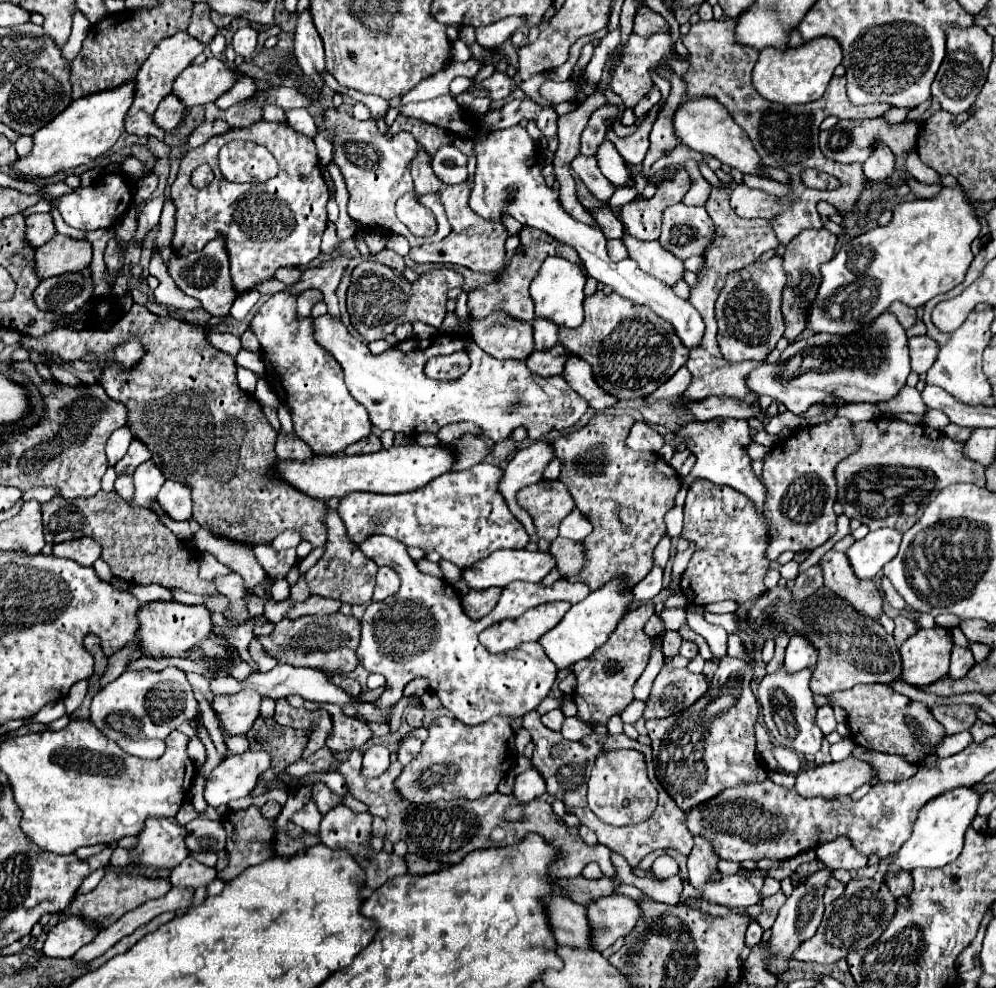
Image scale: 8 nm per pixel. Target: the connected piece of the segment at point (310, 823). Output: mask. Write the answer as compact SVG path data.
M309 800L299 812L295 812L295 814L291 816L291 822L299 824L307 834L317 836L317 834L319 834L319 822L321 822L321 818L323 818L323 816L321 816L321 812L317 810L315 802Z

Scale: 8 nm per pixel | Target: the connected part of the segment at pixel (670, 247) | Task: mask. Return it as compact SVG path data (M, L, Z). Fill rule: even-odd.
M675 204L663 212L661 246L681 260L703 256L711 246L715 226L703 206Z

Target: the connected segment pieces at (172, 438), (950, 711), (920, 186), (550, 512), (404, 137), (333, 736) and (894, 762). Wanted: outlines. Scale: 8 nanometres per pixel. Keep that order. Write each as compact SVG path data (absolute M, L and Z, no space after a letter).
M133 304L127 314L123 314L117 324L109 330L67 330L57 328L43 338L23 336L21 346L27 350L35 350L39 354L57 354L65 362L77 362L87 358L87 354L95 354L95 358L105 358L105 352L111 346L119 346L119 342L127 342L131 334L139 334L143 338L143 346L147 346L147 354L139 360L135 370L103 370L99 382L105 388L107 396L115 402L121 402L127 408L127 426L139 442L143 442L151 450L151 460L167 480L183 482L191 488L193 500L193 518L201 526L209 526L213 534L221 538L231 538L235 542L243 542L247 546L271 544L271 540L283 530L299 530L305 540L313 546L323 546L327 542L327 526L325 514L327 506L321 500L309 498L297 492L287 482L281 482L271 474L271 466L277 460L275 454L275 438L277 432L271 428L259 404L251 394L245 394L237 384L237 366L233 358L217 348L213 348L201 330L201 326L181 322L171 316L151 314L145 306Z
M935 706L931 712L945 726L947 736L951 736L973 726L973 722L977 720L975 710L975 706Z
M910 178L906 180L906 184L909 186L911 192L919 198L930 198L938 194L941 190L941 184L925 184L920 181Z
M539 480L525 486L517 494L517 502L531 514L539 538L549 542L559 536L561 520L575 508L569 490L559 480Z
M325 110L323 114L323 124L325 130L329 132L331 140L333 140L333 160L335 164L341 168L347 190L349 190L349 216L359 222L365 224L365 228L373 234L401 234L409 240L411 246L423 246L429 242L439 242L443 240L449 232L451 232L451 224L447 222L443 204L439 202L437 194L425 194L419 198L419 202L429 208L435 214L437 220L437 232L429 238L415 238L407 226L403 226L397 216L395 216L395 202L399 196L403 196L405 192L413 190L413 180L409 174L409 166L411 160L415 158L415 154L419 152L419 144L413 138L413 134L409 132L397 132L393 136L385 136L379 132L375 120L357 120L347 112L341 110Z
M289 695L286 700L291 706L298 709L305 708L310 712L318 710L329 712L329 716L333 720L333 730L327 736L327 744L325 746L329 750L333 750L333 754L359 750L371 738L371 730L369 730L369 726L365 722L343 716L339 706L335 706L335 704L310 702L298 695Z
M855 746L851 756L871 764L879 782L901 782L901 780L911 778L911 774L917 772L917 766L911 766L901 756L881 754L881 752L875 752L875 750L867 750L863 746Z

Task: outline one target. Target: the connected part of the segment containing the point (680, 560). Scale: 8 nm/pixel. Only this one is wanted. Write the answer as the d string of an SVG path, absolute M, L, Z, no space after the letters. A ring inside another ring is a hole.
M690 542L689 549L685 550L682 553L677 553L675 555L675 559L672 567L672 576L671 576L672 580L682 575L694 550L695 550L695 544L693 544L693 542Z

